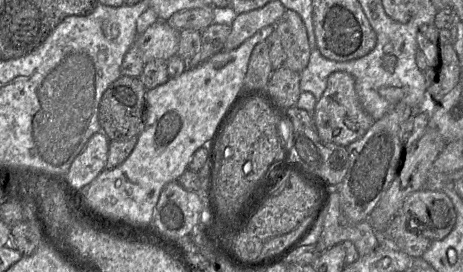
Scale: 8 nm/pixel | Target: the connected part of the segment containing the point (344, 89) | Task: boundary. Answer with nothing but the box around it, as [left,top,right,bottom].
[312,72,375,147]

